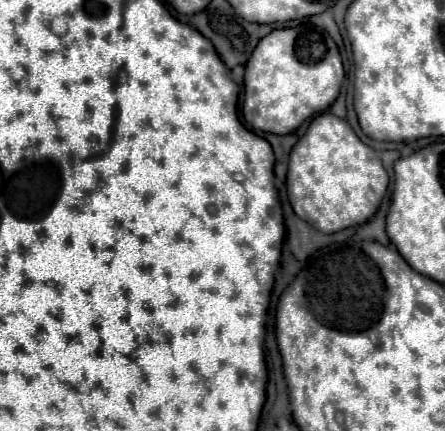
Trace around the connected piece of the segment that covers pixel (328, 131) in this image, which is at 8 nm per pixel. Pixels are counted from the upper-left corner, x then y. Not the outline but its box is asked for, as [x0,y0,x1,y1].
[289,113,389,233]

